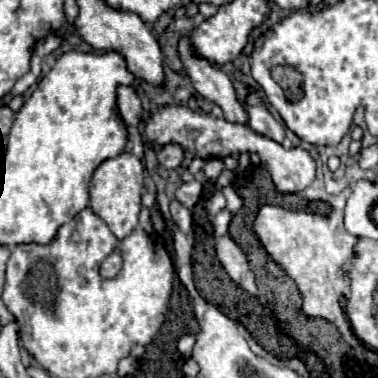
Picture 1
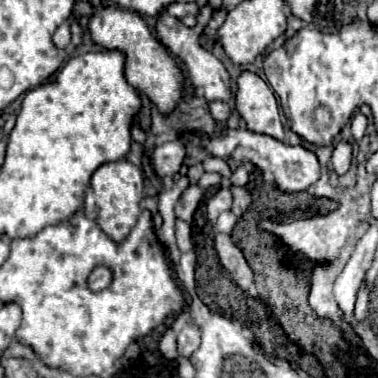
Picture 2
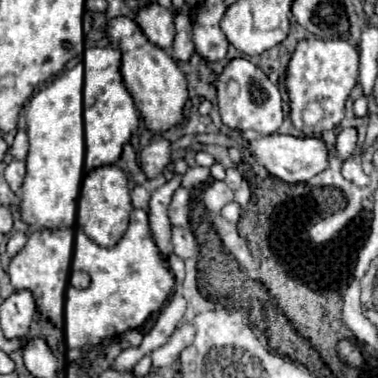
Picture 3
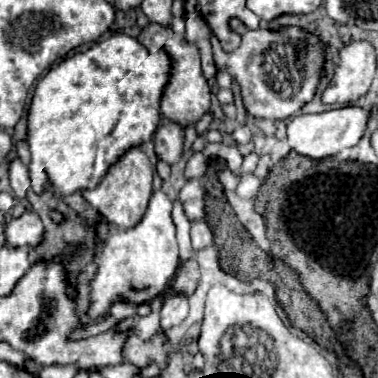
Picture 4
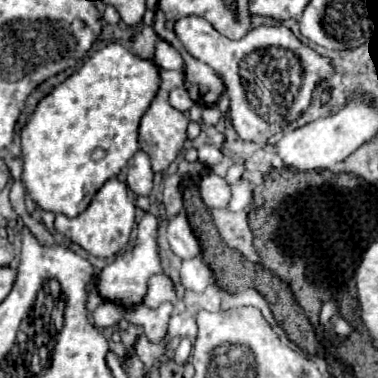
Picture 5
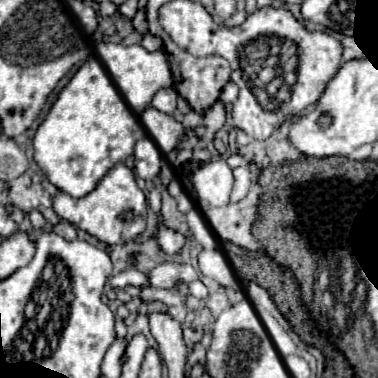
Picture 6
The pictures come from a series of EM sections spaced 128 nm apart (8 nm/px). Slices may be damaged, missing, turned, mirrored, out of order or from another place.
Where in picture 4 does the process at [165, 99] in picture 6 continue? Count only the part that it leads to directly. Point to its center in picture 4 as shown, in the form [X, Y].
[200, 30]

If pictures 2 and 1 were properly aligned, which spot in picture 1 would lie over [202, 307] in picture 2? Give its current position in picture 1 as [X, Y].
[206, 300]

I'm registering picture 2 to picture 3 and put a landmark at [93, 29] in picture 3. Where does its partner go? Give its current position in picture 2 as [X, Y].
[99, 30]

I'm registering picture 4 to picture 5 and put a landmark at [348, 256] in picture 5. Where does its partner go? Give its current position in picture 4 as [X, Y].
[369, 238]

